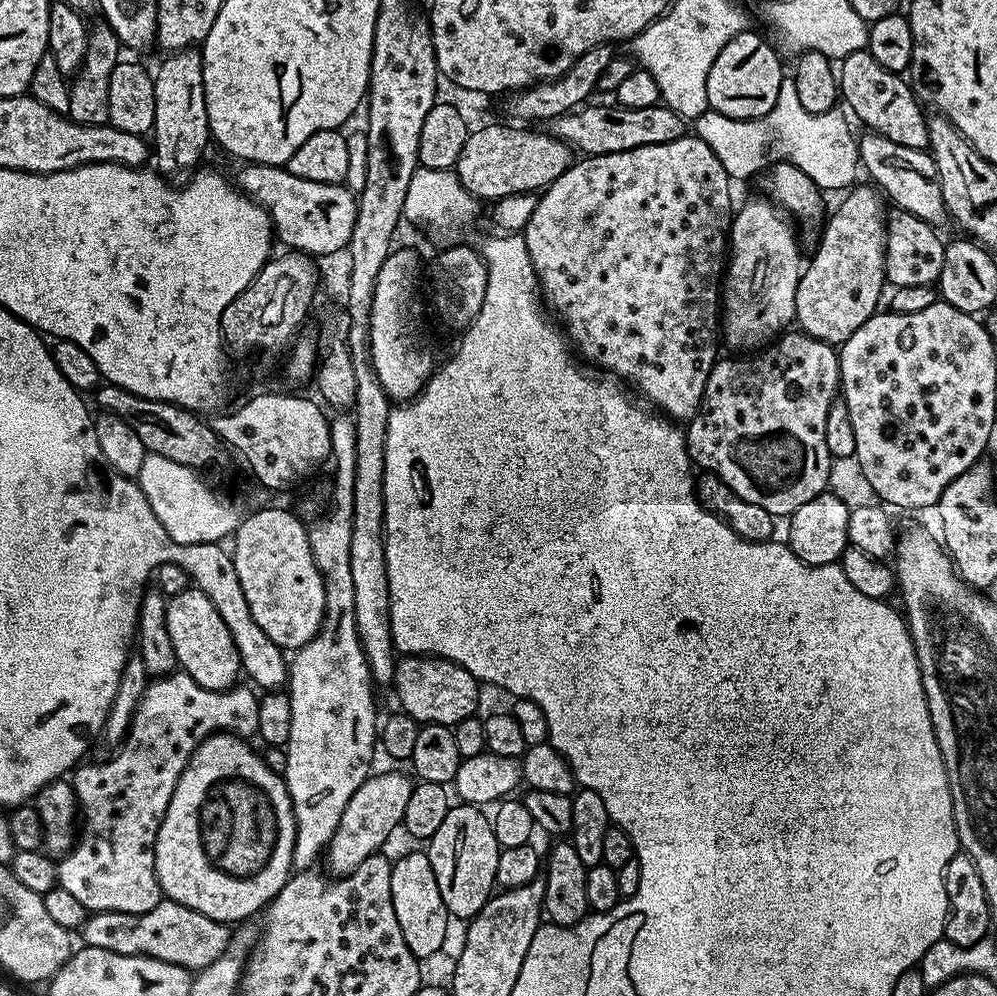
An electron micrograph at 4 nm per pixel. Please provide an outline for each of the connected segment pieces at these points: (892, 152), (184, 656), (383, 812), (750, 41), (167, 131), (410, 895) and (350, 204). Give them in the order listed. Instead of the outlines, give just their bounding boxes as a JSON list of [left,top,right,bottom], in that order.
[[859,131,948,226],[166,586,242,692],[326,772,414,877],[706,30,786,120],[151,47,212,164],[390,851,450,961],[235,163,357,258]]

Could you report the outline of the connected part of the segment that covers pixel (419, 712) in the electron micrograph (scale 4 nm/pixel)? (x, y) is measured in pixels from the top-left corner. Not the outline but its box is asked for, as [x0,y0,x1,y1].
[395,656,482,726]

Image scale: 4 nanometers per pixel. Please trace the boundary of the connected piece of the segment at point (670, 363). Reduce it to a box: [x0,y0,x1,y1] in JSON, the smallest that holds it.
[522,134,734,422]

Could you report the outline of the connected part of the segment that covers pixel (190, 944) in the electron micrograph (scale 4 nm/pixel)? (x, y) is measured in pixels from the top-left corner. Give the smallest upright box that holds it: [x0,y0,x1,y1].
[82,898,230,970]

